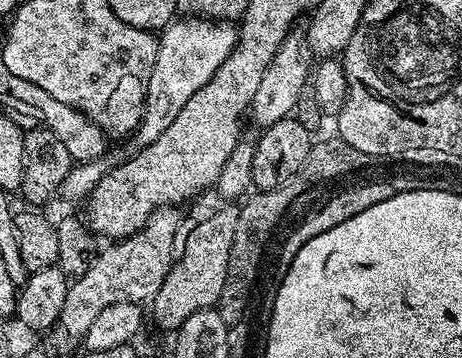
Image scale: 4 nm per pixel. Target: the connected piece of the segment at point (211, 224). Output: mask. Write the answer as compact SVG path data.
M219 205L212 215L207 215L195 228L188 230L188 240L185 241L185 251L172 262L169 273L165 277L165 281L161 285L161 289L157 289L155 298L150 300L149 315L155 318L155 323L163 331L175 333L179 327L193 313L198 310L214 308L218 304L221 297L221 291L225 287L227 274L229 273L229 259L233 253L233 241L236 236L237 221L240 208L235 205Z

